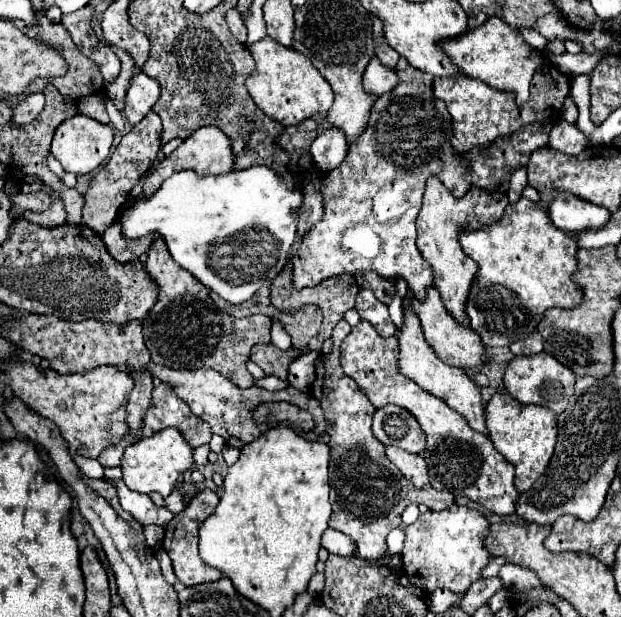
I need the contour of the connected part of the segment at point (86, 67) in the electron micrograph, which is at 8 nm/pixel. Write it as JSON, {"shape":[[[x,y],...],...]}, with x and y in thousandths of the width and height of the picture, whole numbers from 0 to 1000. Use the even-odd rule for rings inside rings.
{"shape":[[[116,68],[116,81],[110,88],[103,88],[106,97],[113,97],[113,120],[106,123],[97,123],[97,126],[64,126],[64,130],[55,130],[48,136],[48,149],[68,149],[71,139],[81,133],[87,136],[100,156],[113,156],[113,159],[135,159],[135,156],[145,156],[155,149],[164,146],[167,139],[167,126],[155,107],[155,100],[142,97],[126,78],[122,71]]]}

